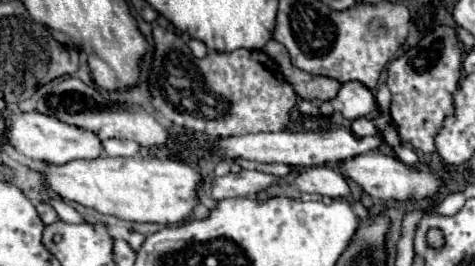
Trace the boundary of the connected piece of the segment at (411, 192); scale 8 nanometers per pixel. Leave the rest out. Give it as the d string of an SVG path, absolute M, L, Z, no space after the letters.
M366 153L366 155L356 155L352 159L346 159L342 163L338 163L338 171L356 181L370 197L374 199L422 199L422 197L430 197L438 193L440 181L432 175L432 173L424 173L424 171L416 171L408 165L404 165L402 161L398 161L392 155L384 155L384 153Z

